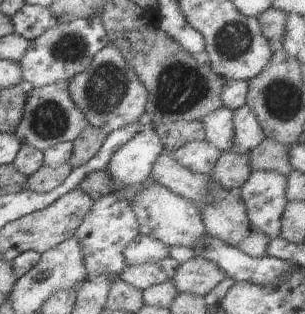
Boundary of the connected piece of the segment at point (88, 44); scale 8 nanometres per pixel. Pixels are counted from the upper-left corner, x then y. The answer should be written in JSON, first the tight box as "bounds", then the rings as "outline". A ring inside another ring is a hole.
{"bounds":[20,17,109,88],"outline":[[[100,17],[76,19],[70,23],[58,23],[56,27],[48,28],[40,37],[29,40],[28,49],[20,59],[22,79],[27,88],[38,88],[54,82],[69,82],[72,77],[86,71],[94,61],[96,53],[109,44],[106,29]]]}

